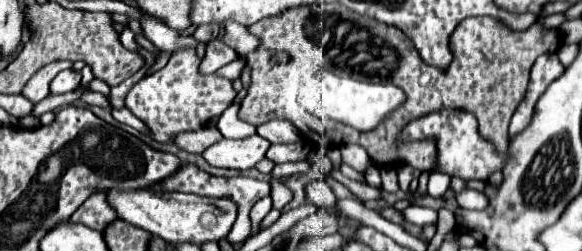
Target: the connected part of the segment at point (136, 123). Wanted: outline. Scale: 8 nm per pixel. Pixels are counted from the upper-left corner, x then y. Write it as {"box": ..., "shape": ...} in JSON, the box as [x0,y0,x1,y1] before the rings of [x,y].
{"box":[113,109,149,135],"shape":[[[113,109],[113,117],[115,117],[119,123],[131,125],[133,129],[137,129],[137,131],[141,131],[141,133],[149,135],[149,127],[147,127],[141,119],[137,119],[129,109]]]}

